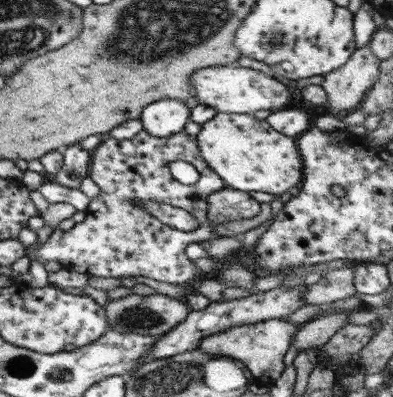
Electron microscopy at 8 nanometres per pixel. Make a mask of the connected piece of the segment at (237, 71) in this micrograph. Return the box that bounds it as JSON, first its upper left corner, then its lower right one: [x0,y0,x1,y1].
[189,66,291,114]

